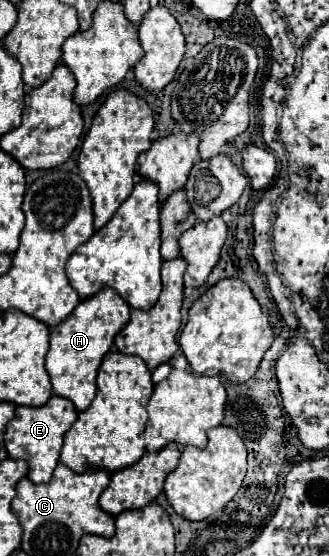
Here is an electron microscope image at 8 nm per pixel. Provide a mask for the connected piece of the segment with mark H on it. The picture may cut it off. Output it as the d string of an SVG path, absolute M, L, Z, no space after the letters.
M103 288L103 292L83 300L67 320L51 328L45 368L53 384L53 394L71 400L77 412L83 412L95 398L97 370L105 354L111 350L117 332L127 324L129 312L131 308L127 308L127 302L123 302L115 290Z

